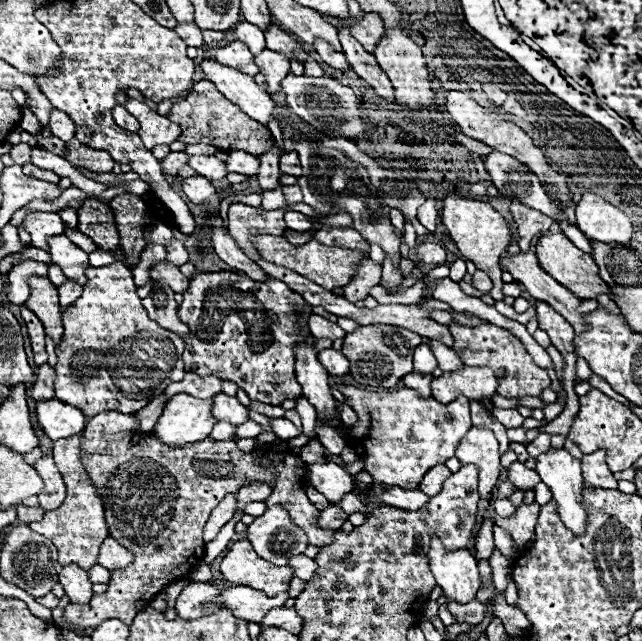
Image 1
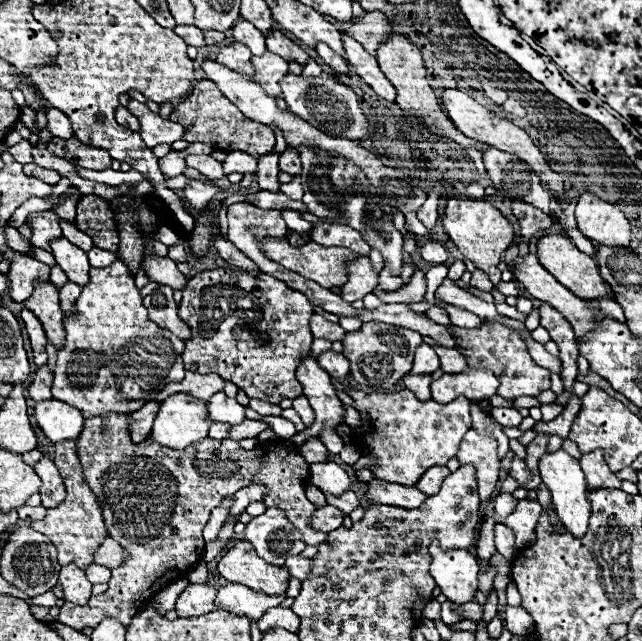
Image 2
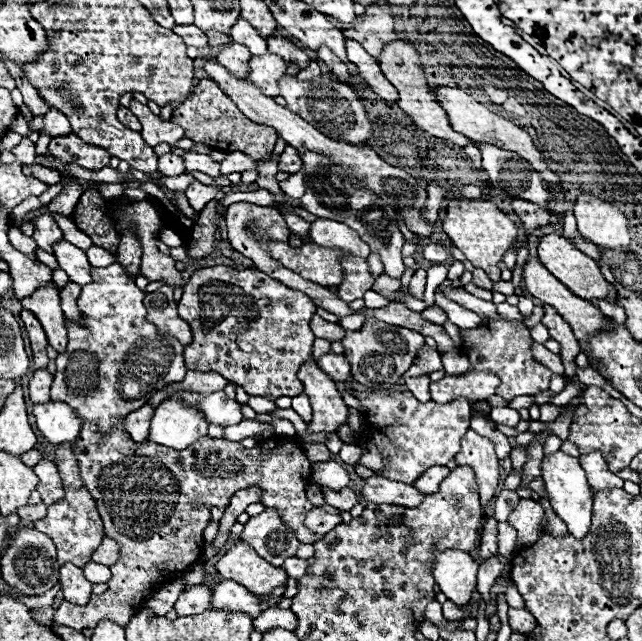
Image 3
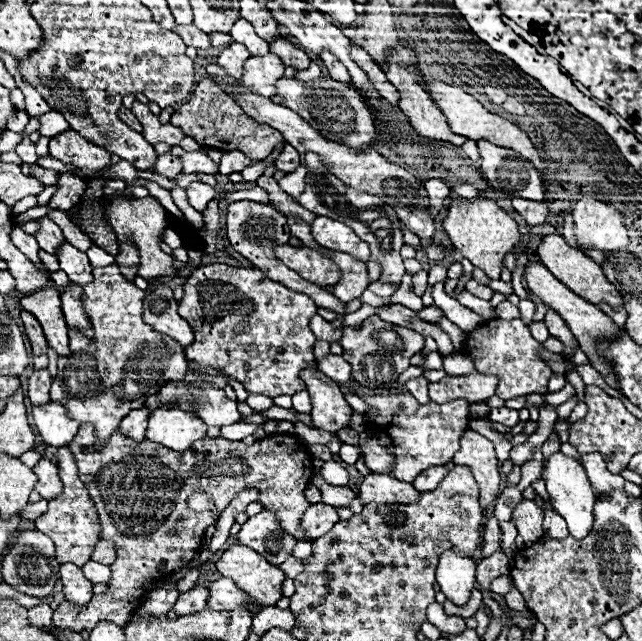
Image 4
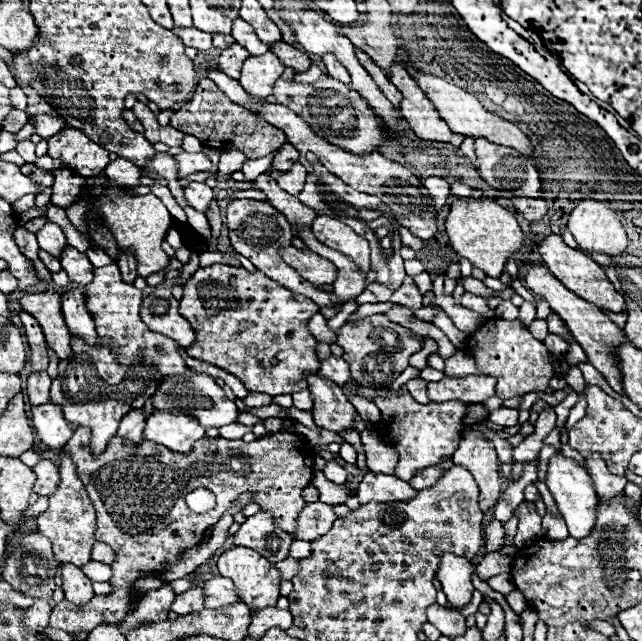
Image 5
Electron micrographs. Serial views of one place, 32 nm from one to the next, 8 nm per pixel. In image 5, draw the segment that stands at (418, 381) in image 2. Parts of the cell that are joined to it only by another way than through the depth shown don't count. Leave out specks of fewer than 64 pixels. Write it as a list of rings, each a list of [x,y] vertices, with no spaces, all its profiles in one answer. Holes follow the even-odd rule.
[[[414,378],[414,380],[410,380],[410,382],[406,384],[406,390],[410,392],[410,396],[412,396],[416,402],[420,402],[420,404],[428,404],[428,402],[430,402],[428,396],[426,396],[426,380]]]

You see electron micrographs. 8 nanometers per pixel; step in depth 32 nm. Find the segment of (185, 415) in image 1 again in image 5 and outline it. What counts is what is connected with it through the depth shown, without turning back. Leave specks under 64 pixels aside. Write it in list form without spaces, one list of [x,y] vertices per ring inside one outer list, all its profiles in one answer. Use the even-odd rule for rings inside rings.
[[[156,412],[146,418],[142,440],[166,446],[172,452],[186,454],[194,448],[194,442],[204,438],[206,428],[200,426],[194,416],[178,412]]]

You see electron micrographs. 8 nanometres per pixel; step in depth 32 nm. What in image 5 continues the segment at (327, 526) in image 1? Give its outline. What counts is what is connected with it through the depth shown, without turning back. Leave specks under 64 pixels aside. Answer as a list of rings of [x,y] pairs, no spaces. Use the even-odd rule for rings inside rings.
[[[308,502],[304,510],[296,518],[296,530],[290,534],[294,540],[310,542],[316,536],[324,536],[328,528],[332,528],[332,520],[336,520],[336,514],[332,508],[324,502]]]

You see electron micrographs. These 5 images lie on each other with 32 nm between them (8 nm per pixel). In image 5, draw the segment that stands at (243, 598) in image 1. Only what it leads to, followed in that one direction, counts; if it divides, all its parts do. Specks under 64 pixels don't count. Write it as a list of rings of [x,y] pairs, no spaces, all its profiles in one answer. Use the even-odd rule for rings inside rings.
[[[212,576],[208,580],[204,580],[204,606],[212,606],[212,608],[218,608],[220,604],[232,604],[236,600],[240,600],[236,594],[234,594],[234,584],[232,580],[224,578],[224,576]]]

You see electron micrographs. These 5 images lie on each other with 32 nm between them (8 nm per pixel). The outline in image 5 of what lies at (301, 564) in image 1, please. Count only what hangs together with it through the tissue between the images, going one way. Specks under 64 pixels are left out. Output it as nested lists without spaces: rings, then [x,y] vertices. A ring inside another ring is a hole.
[[[286,558],[286,560],[282,560],[282,562],[272,564],[272,568],[276,568],[276,570],[280,572],[282,580],[290,580],[290,578],[294,576],[294,572],[298,570],[298,564],[296,564],[294,558]]]

